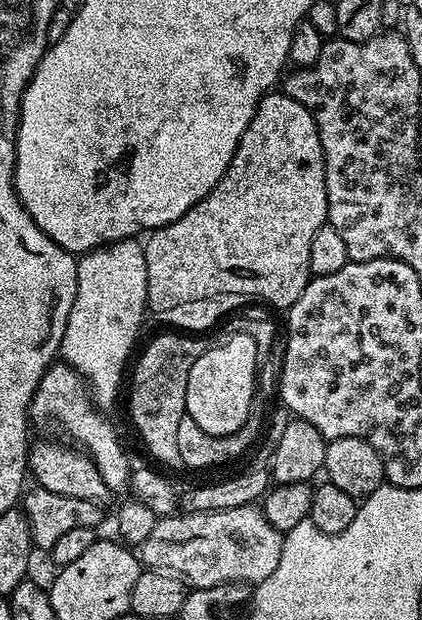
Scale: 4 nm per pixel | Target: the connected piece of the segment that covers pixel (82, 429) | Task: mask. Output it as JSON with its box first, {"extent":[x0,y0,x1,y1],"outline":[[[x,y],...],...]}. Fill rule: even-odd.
{"extent":[29,361,131,492],"outline":[[[55,361],[43,373],[29,406],[29,422],[42,431],[45,437],[65,437],[70,435],[72,442],[92,459],[110,492],[129,491],[131,462],[117,431],[104,419],[106,417],[93,402],[93,396],[86,386],[86,379],[64,361]]]}

